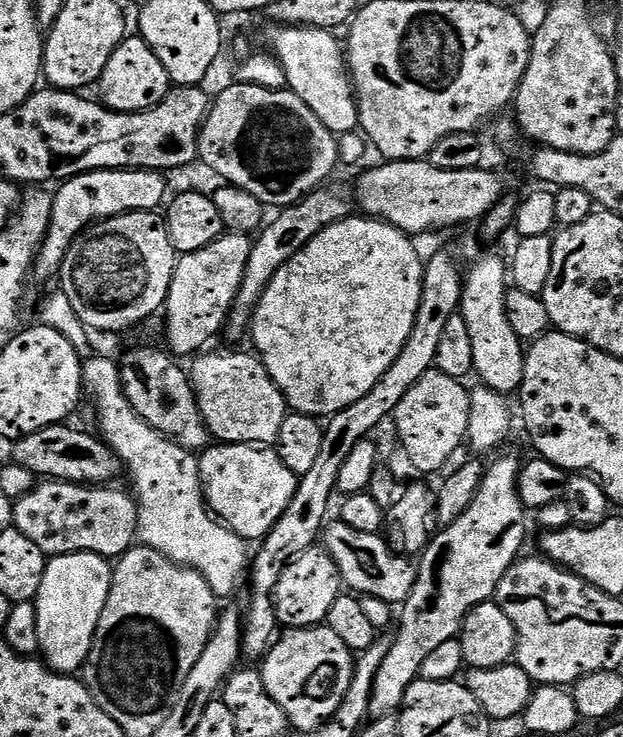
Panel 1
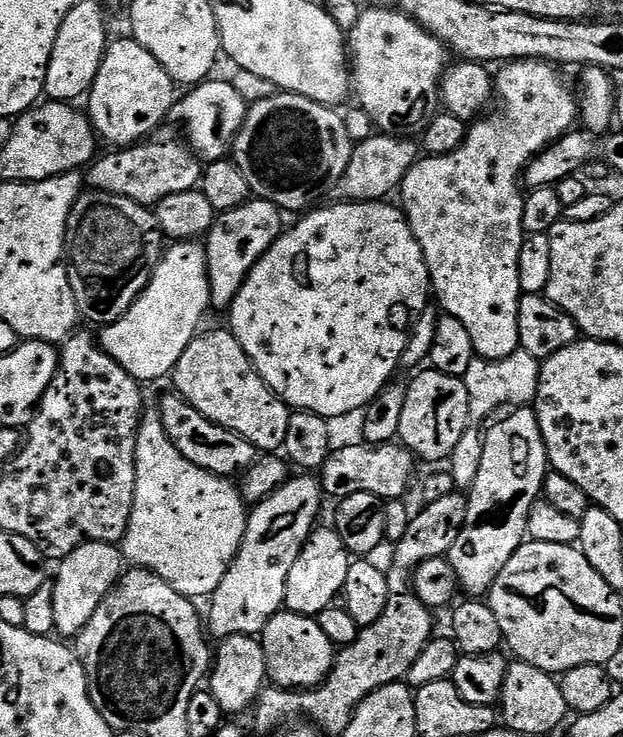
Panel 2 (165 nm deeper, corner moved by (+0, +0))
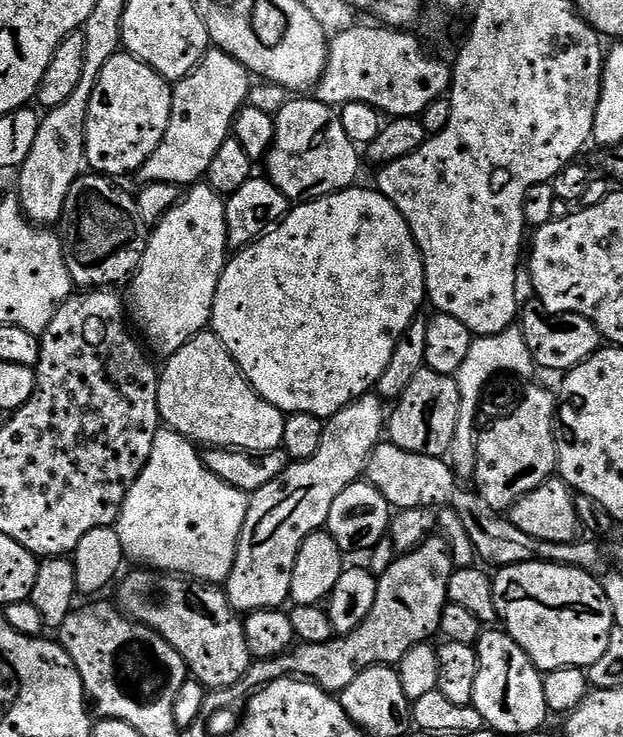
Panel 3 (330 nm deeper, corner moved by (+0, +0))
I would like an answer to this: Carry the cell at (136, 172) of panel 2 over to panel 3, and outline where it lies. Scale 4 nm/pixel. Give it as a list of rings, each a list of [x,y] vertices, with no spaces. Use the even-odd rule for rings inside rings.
[[[209,47],[196,69],[185,80],[175,81],[166,134],[162,134],[158,150],[154,150],[140,168],[139,183],[170,182],[192,186],[203,181],[210,170],[210,162],[214,162],[214,154],[218,154],[222,142],[233,135],[236,116],[248,104],[248,90],[253,83],[253,77],[242,62],[220,48]]]

